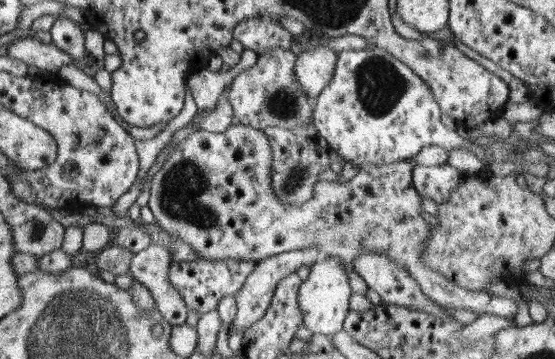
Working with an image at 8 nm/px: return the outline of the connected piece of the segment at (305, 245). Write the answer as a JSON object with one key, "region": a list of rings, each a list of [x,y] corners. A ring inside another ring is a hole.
{"region":[[[242,123],[230,126],[222,133],[201,129],[176,143],[170,158],[151,179],[149,207],[156,223],[171,237],[182,239],[182,242],[190,245],[202,261],[232,258],[256,263],[286,252],[318,249],[321,257],[340,258],[345,267],[351,270],[353,259],[363,251],[388,254],[391,260],[404,265],[430,299],[446,308],[471,310],[482,316],[488,312],[482,311],[482,307],[488,305],[489,293],[470,291],[451,283],[441,273],[429,268],[423,260],[422,250],[424,242],[431,235],[431,222],[422,211],[421,195],[413,186],[413,169],[418,165],[442,166],[448,158],[449,151],[446,148],[427,145],[414,156],[413,161],[361,165],[358,173],[348,183],[316,183],[313,196],[297,206],[283,202],[272,187],[272,148],[262,130]]]}

